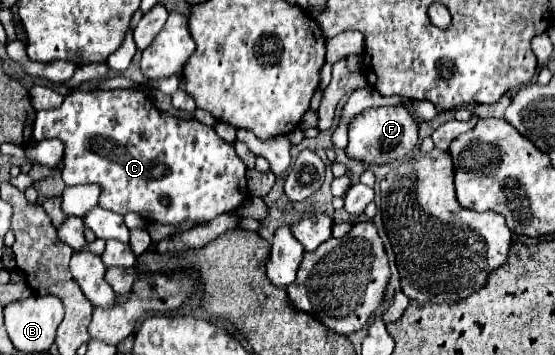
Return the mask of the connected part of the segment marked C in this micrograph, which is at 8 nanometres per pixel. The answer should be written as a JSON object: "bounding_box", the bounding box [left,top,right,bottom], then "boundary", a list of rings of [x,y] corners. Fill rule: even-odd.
{"bounding_box":[34,90,248,226],"boundary":[[[78,90],[78,92],[70,92],[66,96],[66,100],[62,102],[60,108],[54,110],[44,110],[36,114],[36,122],[34,122],[34,138],[36,140],[44,140],[44,138],[60,138],[66,144],[66,156],[64,156],[64,168],[62,168],[62,180],[66,186],[78,186],[78,184],[100,184],[102,186],[102,196],[100,196],[100,206],[106,210],[112,210],[116,214],[128,214],[128,212],[136,212],[140,216],[144,216],[150,222],[156,224],[170,224],[170,226],[180,226],[184,222],[194,222],[196,226],[200,224],[208,224],[210,220],[214,220],[220,214],[226,212],[234,212],[238,210],[248,198],[248,180],[246,180],[246,166],[242,164],[242,160],[234,154],[234,146],[224,142],[222,138],[218,138],[218,134],[214,132],[212,126],[200,124],[198,120],[180,120],[168,112],[160,112],[148,98],[146,94],[138,92],[138,90]]]}

